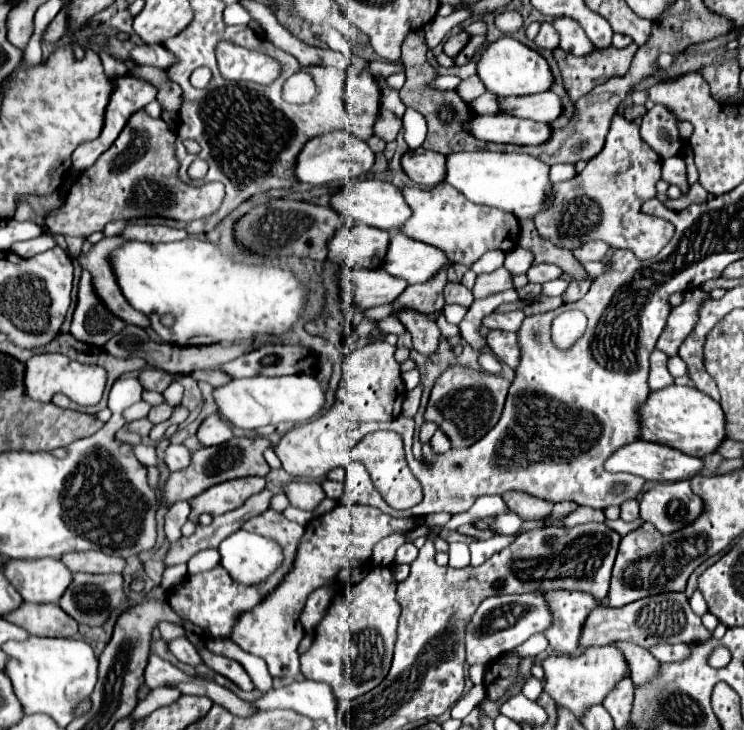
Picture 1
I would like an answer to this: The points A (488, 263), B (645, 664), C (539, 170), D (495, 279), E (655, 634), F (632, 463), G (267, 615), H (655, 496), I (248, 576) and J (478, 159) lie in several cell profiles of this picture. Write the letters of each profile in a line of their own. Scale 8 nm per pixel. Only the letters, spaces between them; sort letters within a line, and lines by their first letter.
A
B
C J
D
E
F
G
H
I

